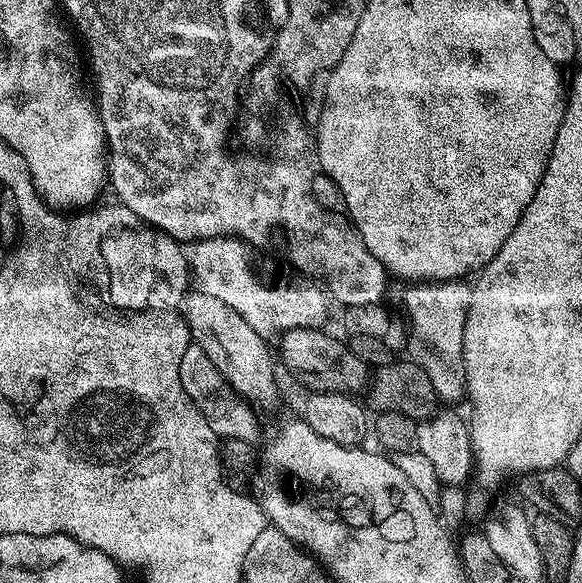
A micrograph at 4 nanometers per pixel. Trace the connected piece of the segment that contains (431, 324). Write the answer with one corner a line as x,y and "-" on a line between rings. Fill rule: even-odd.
457,279
443,283
416,283
408,288
412,289
404,293
404,309
417,335
424,341
432,341
436,353
426,361
434,391
441,402
456,401
466,391
466,378
458,366
464,359
464,328
470,311
472,285

